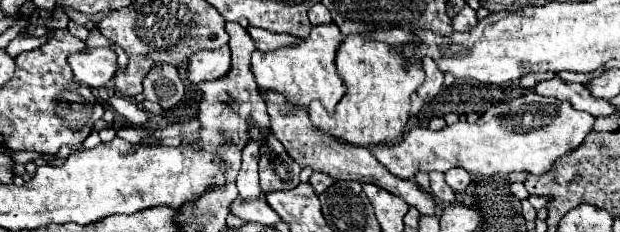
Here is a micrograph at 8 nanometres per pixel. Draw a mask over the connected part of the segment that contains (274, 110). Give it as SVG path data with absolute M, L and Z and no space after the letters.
M272 90L268 94L264 94L264 100L266 100L266 106L268 106L268 114L270 114L270 130L272 130L272 134L284 144L286 152L302 168L310 166L316 172L324 172L328 176L334 176L336 180L370 182L370 184L382 186L384 190L392 192L394 196L400 196L410 206L418 208L422 214L434 214L436 212L436 204L434 204L434 200L432 200L432 196L428 192L424 192L416 182L400 182L400 178L392 178L392 174L388 174L388 170L384 170L384 166L380 166L380 162L376 162L376 158L372 158L372 152L368 148L350 146L348 142L344 142L340 138L332 138L332 134L316 130L312 120L310 120L308 108L290 110L286 96L280 94L280 92L272 92Z

